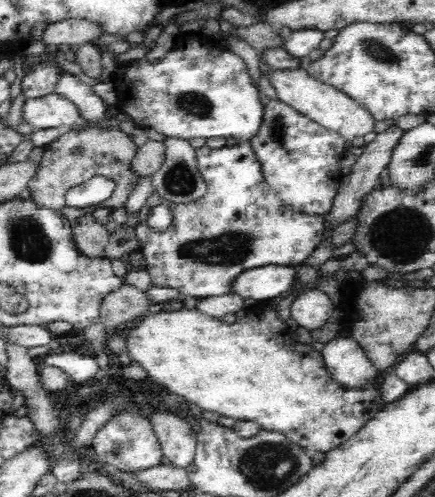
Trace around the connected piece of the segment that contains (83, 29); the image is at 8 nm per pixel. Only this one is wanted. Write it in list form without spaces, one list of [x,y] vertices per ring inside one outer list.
[[[70,18],[48,24],[42,35],[42,42],[48,49],[58,45],[64,45],[65,48],[72,45],[75,48],[97,38],[104,39],[102,31],[99,31],[99,27],[95,27],[94,23]]]

